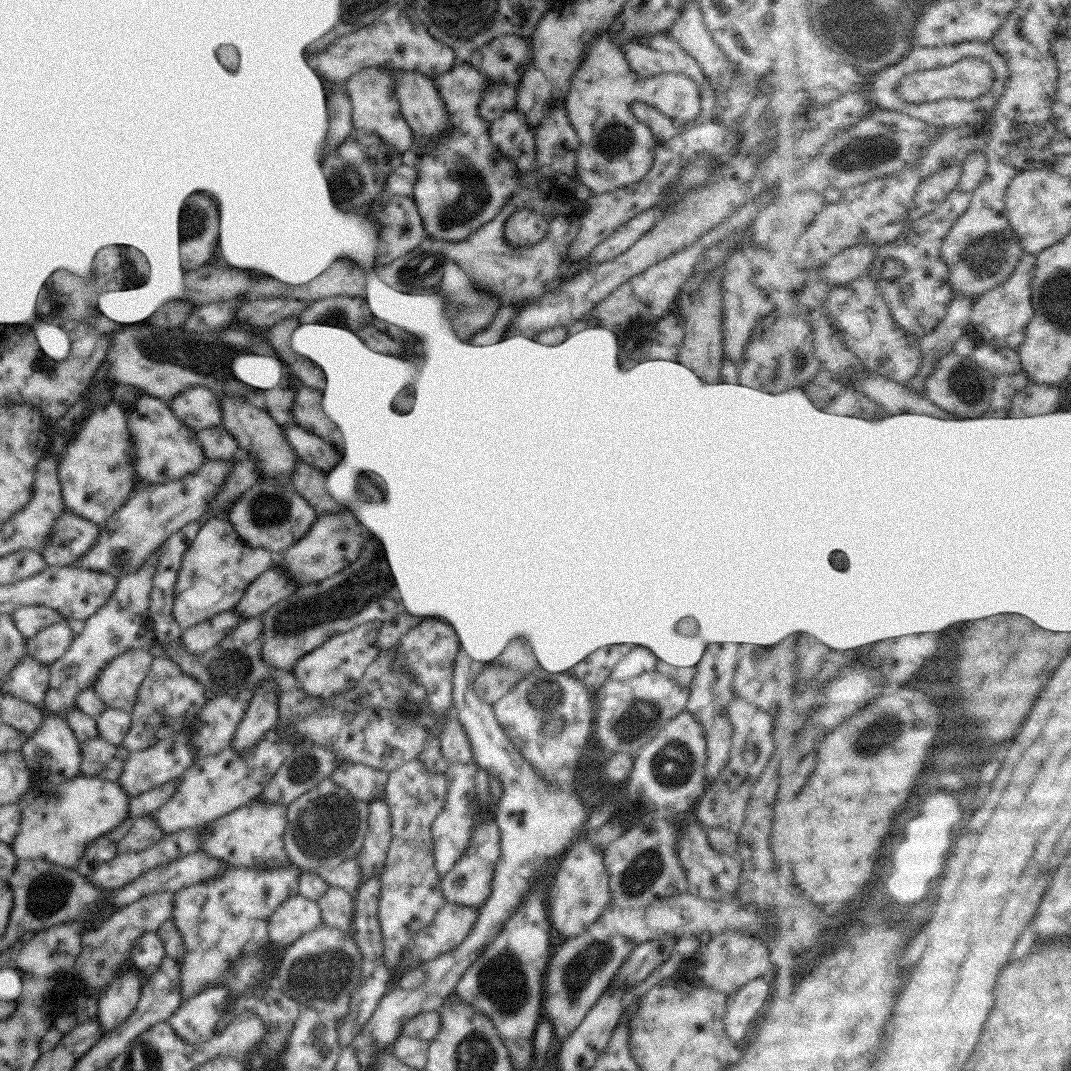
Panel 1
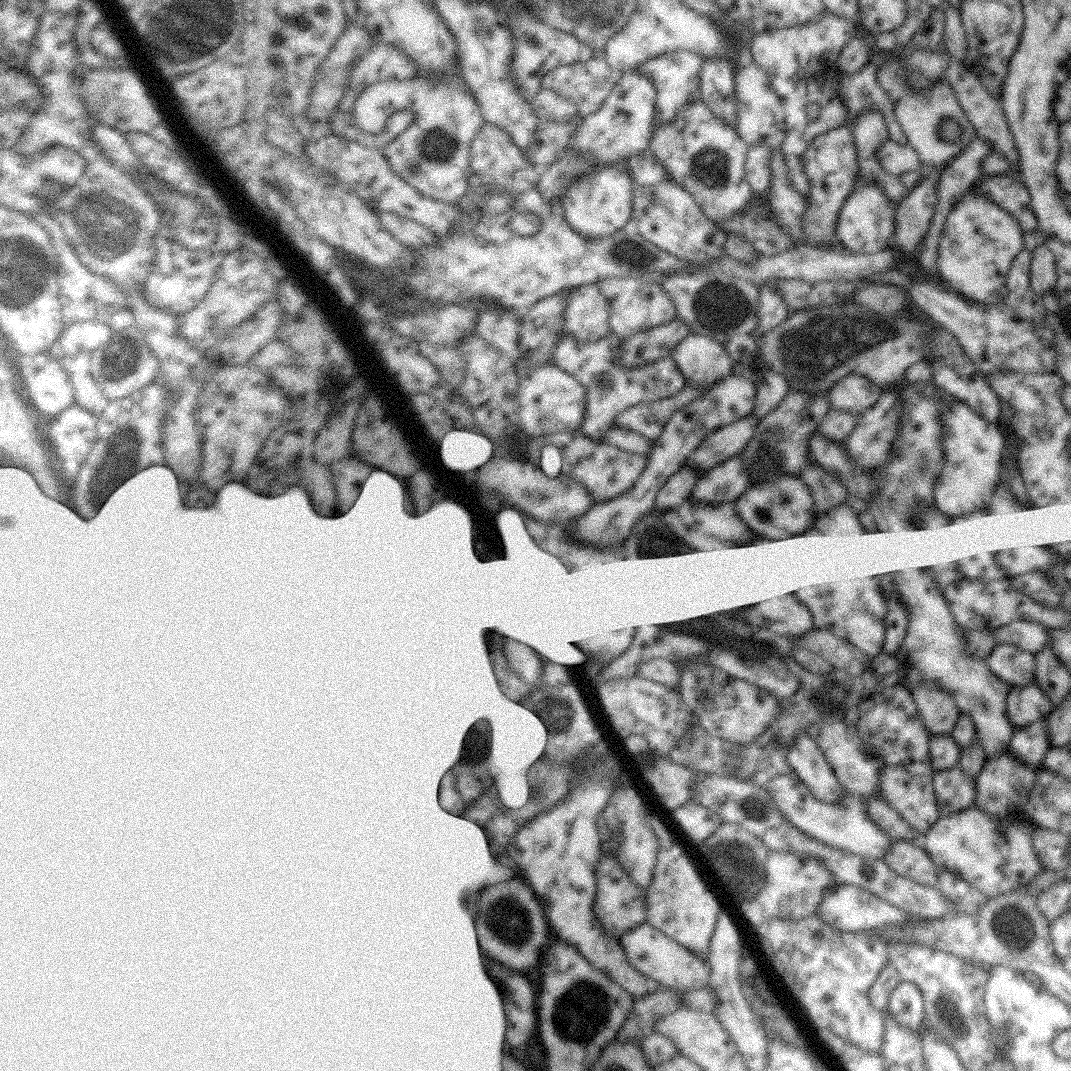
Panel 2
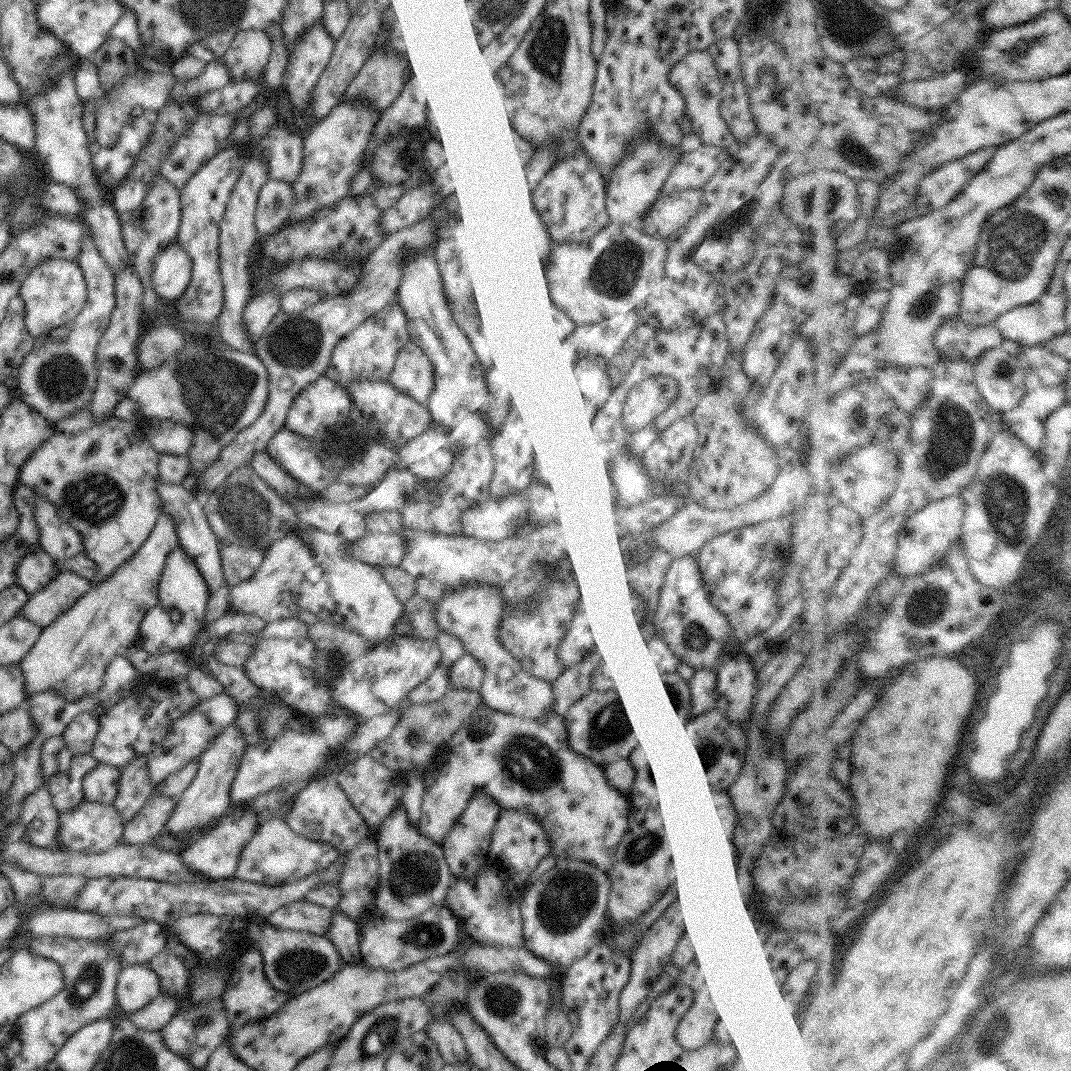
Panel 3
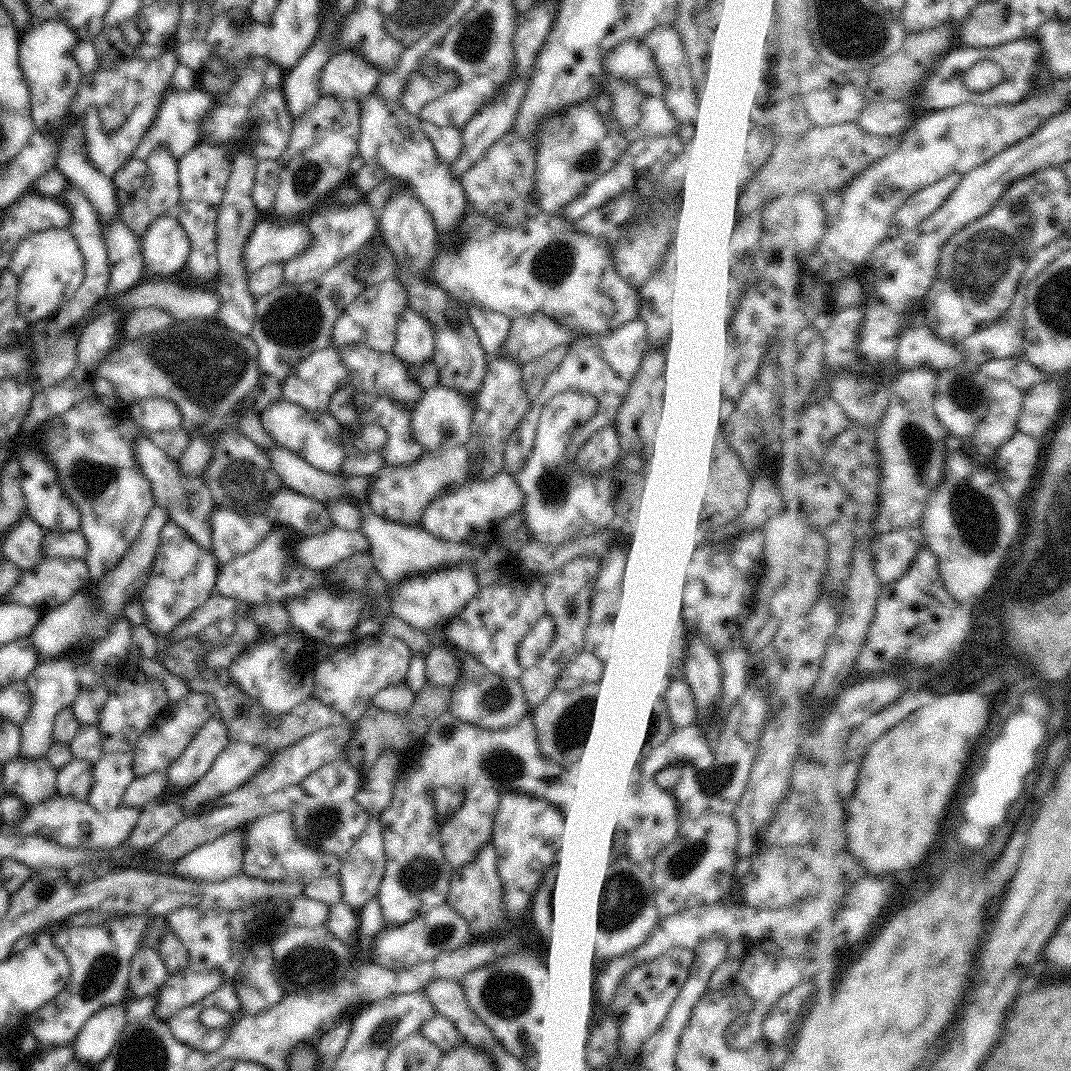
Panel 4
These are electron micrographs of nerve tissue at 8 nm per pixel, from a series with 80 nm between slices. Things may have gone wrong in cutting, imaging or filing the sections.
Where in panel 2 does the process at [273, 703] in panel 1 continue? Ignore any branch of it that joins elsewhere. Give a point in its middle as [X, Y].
[806, 762]

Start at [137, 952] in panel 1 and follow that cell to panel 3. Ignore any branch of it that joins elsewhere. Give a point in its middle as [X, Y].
[138, 986]

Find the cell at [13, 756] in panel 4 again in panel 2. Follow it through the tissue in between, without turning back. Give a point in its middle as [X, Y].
[1029, 746]

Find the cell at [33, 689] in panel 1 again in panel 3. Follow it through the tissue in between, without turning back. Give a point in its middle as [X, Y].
[15, 730]

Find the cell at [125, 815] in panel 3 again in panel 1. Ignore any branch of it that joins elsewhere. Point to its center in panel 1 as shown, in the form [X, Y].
[165, 762]

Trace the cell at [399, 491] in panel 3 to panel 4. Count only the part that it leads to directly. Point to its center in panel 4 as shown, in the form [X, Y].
[298, 475]

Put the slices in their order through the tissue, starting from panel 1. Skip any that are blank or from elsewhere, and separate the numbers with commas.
1, 2, 4, 3

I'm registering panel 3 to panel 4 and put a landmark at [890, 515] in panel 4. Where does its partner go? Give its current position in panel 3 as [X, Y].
[923, 487]

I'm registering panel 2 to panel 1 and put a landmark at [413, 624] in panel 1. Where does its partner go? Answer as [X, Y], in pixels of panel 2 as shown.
[644, 668]

